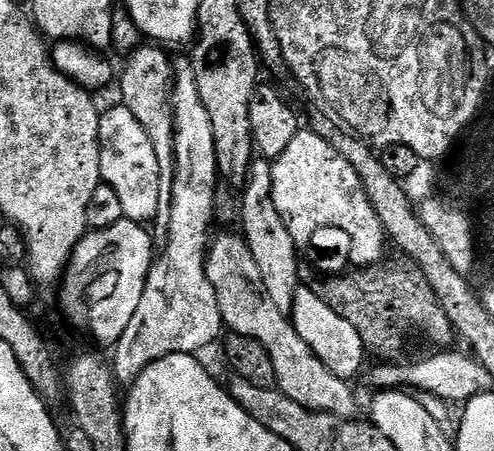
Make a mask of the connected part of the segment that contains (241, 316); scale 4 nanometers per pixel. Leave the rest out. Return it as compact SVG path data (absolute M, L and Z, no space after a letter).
M220 234L220 237L213 239L208 245L208 251L204 257L204 269L206 278L210 286L214 288L214 294L218 300L218 310L224 319L225 329L229 333L254 338L262 350L270 356L270 362L274 364L274 374L276 375L275 387L286 398L298 402L298 406L306 406L315 412L329 412L334 416L355 417L356 396L352 393L352 384L343 380L324 365L314 353L302 342L291 319L266 294L266 286L262 286L262 274L258 274L258 264L254 262L254 256L250 254L250 246L245 242L240 234Z

